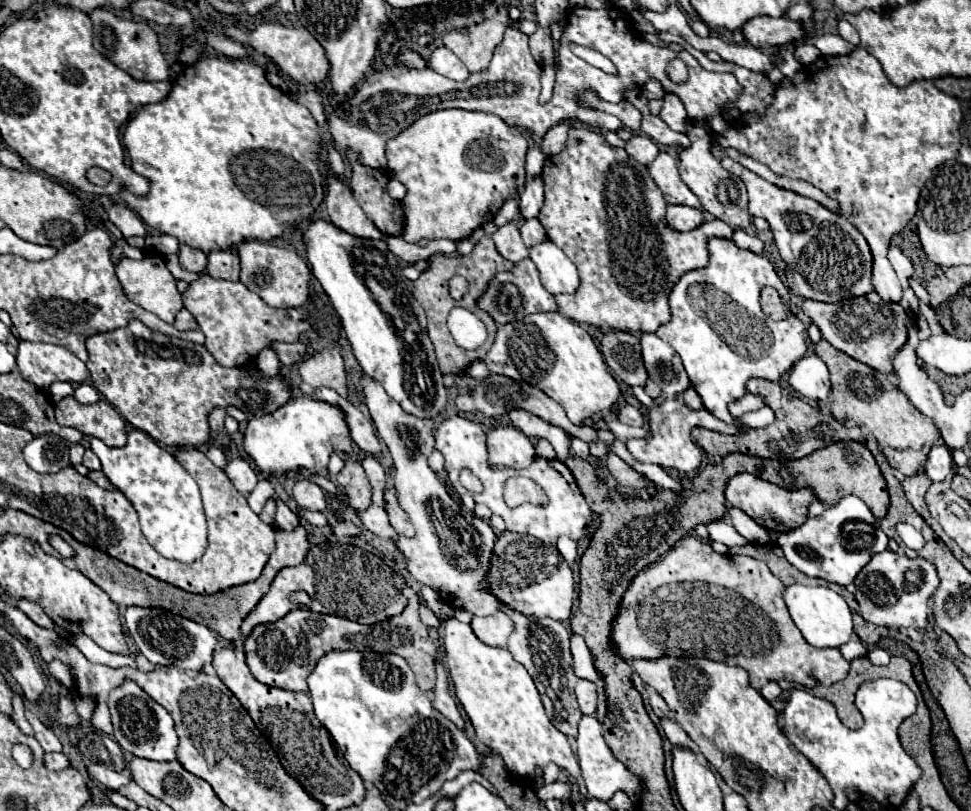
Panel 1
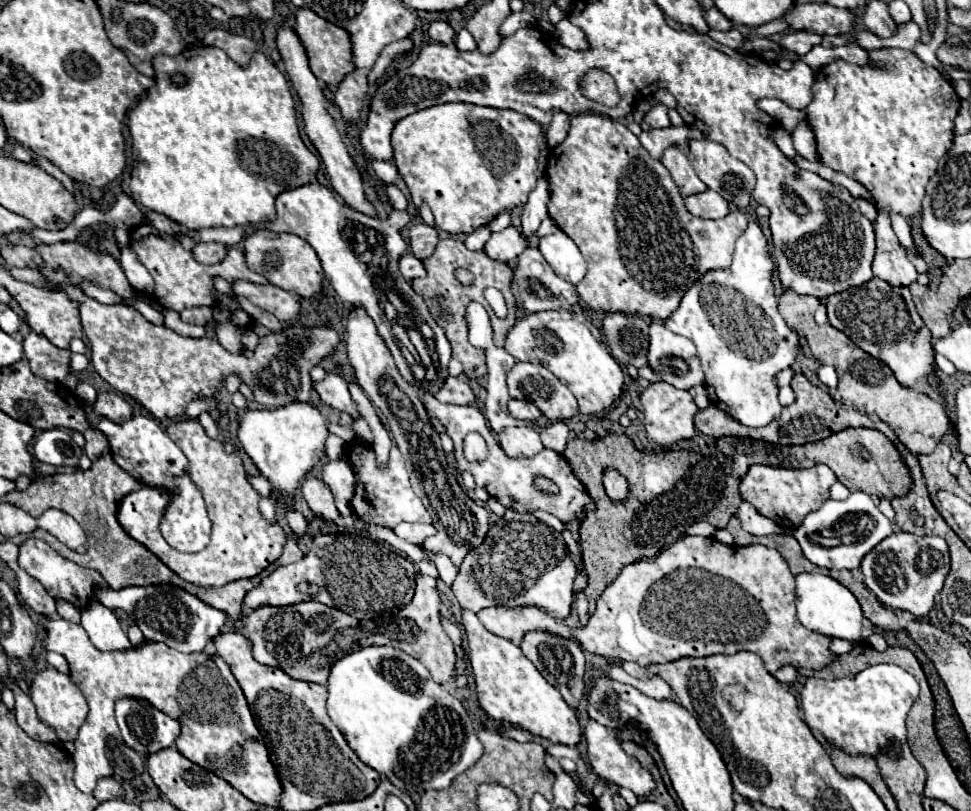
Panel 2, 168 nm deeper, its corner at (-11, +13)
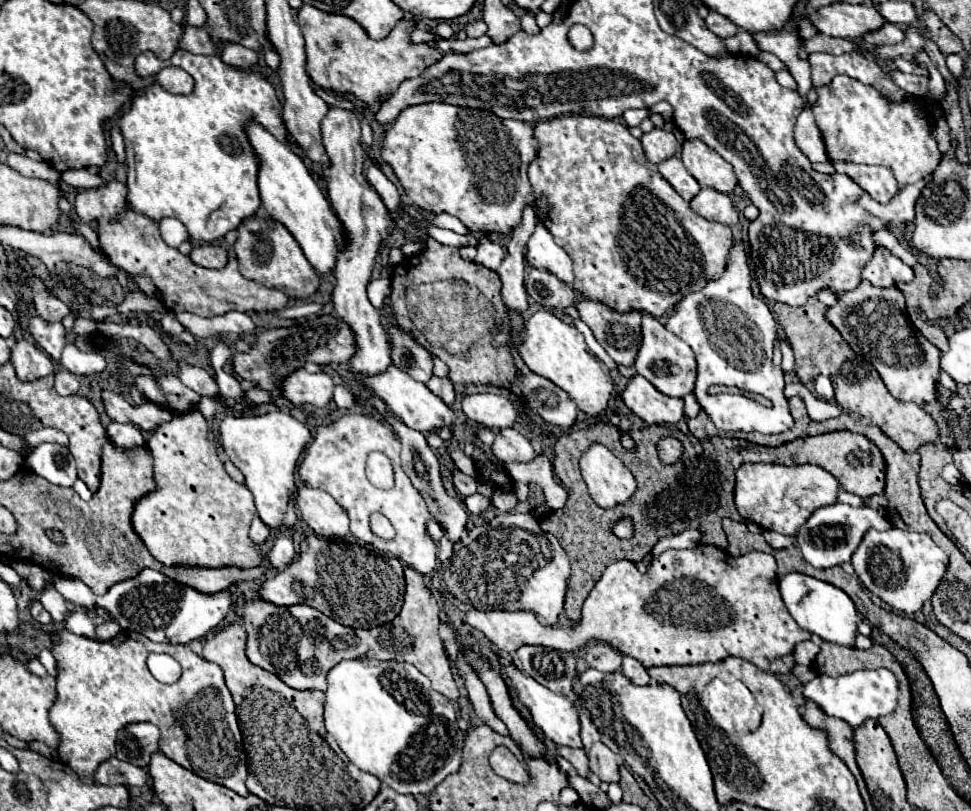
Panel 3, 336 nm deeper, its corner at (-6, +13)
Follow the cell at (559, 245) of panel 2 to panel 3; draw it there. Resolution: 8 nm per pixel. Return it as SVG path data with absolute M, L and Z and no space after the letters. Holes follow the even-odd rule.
M537 222L525 250L525 260L539 270L551 270L559 280L567 282L567 286L573 284L573 264L567 252L555 244L551 232Z

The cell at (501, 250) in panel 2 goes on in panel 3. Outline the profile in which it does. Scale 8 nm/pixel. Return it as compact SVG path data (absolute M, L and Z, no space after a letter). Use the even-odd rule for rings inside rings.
M487 240L487 242L481 242L477 246L477 258L475 258L475 262L481 264L481 266L485 266L485 268L497 270L499 264L501 264L501 260L503 260L503 256L505 256L503 248L499 244Z

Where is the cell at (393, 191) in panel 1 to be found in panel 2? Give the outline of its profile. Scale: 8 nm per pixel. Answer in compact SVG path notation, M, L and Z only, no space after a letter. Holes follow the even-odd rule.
M372 162L372 168L374 168L374 174L386 184L396 184L400 180L398 168L390 162Z

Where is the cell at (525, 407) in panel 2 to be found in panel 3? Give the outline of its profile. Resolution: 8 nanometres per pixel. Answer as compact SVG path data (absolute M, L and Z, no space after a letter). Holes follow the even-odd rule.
M493 392L465 396L461 404L463 414L485 428L509 428L515 424L519 414L519 408L511 398Z

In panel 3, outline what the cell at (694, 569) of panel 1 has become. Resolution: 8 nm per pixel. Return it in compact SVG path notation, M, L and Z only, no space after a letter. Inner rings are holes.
M711 545L668 549L651 560L645 574L629 560L607 566L583 602L581 620L567 628L541 626L533 612L505 610L469 610L467 624L509 654L525 644L577 650L597 640L637 658L645 668L721 662L727 656L737 656L761 670L769 670L773 658L791 654L797 642L811 638L787 612L775 570L775 558L765 552L733 558ZM683 586L687 586L687 592L683 592Z

